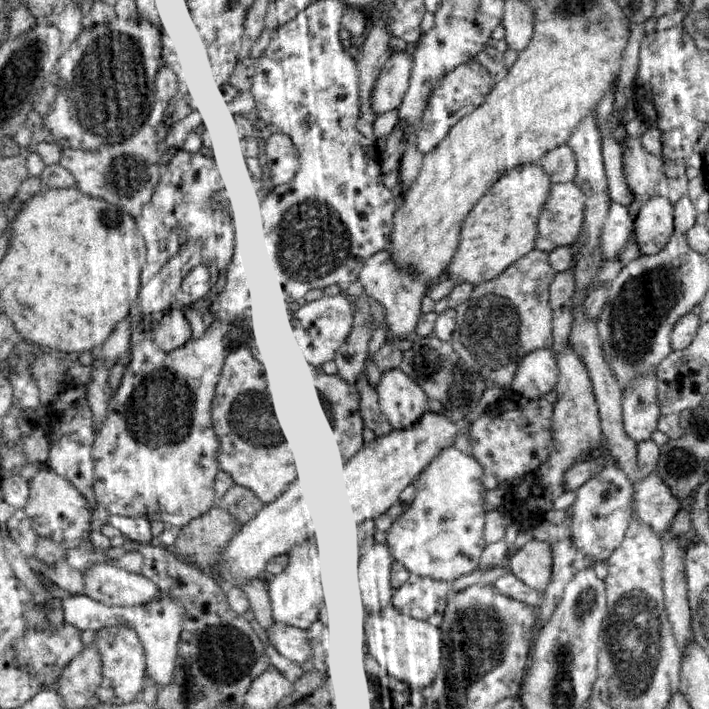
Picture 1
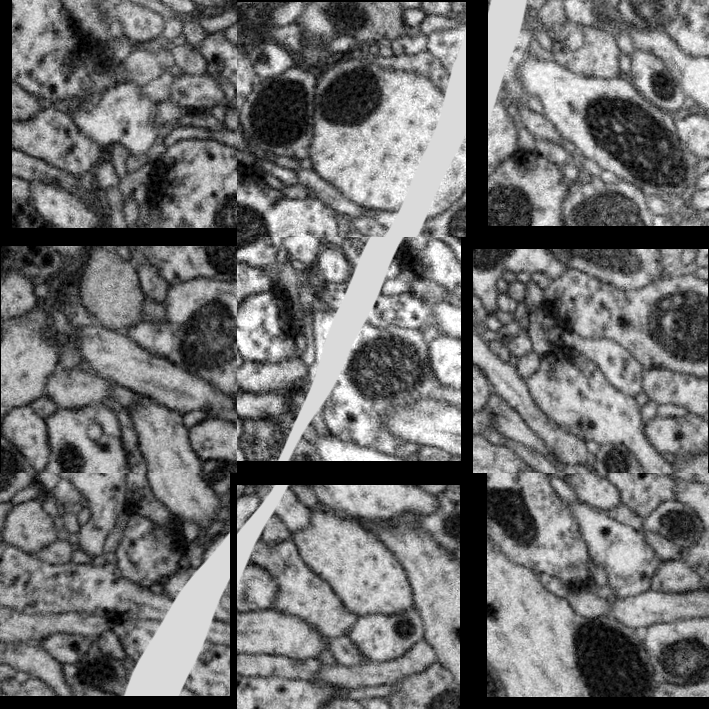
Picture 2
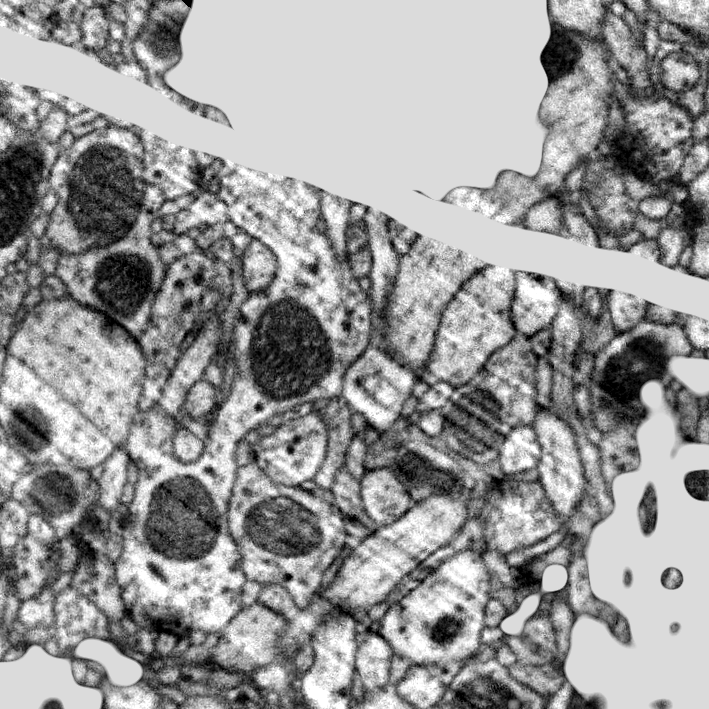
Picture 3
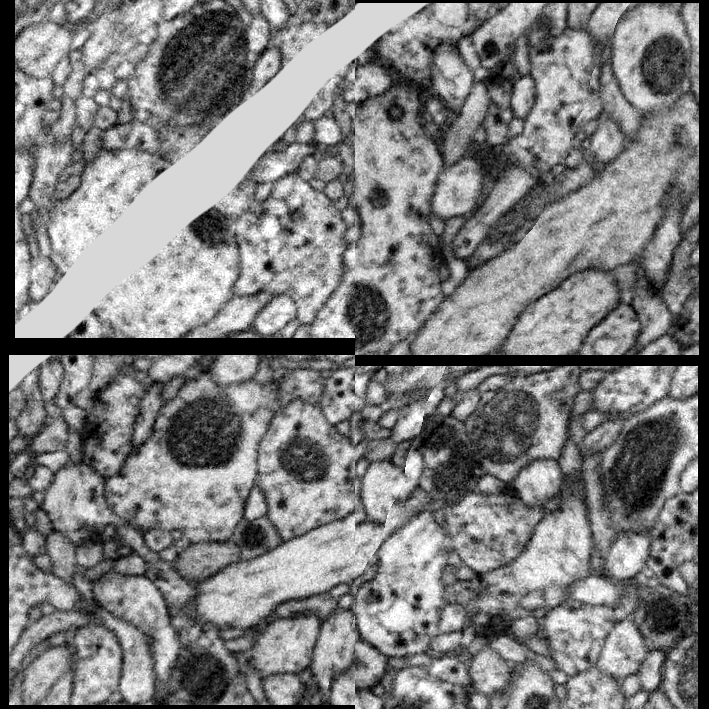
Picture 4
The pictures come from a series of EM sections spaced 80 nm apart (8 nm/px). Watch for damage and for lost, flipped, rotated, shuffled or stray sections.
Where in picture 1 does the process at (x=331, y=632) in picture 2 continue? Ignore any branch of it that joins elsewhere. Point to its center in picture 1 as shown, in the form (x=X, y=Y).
(x=505, y=320)

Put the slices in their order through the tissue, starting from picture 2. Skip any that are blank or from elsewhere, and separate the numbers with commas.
2, 3, 1, 4

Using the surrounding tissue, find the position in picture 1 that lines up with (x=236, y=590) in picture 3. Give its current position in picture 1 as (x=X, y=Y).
(x=208, y=483)

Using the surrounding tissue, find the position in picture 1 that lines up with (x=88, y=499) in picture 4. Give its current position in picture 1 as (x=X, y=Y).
(x=65, y=509)

